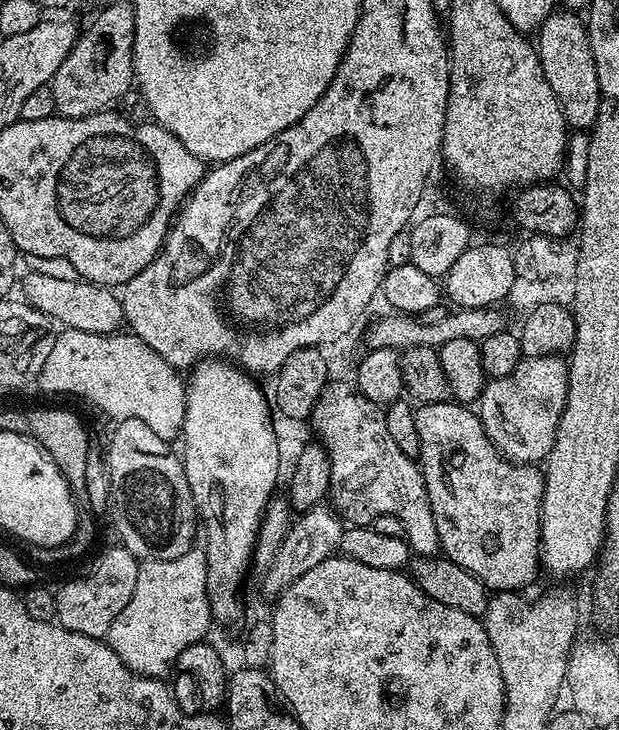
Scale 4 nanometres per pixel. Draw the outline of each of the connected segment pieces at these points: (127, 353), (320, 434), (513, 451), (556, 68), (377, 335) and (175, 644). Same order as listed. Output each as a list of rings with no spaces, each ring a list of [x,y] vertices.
[[[74,330],[74,336],[86,342],[90,350],[90,368],[47,368],[44,370],[44,385],[53,389],[82,391],[92,400],[109,407],[116,416],[143,416],[146,426],[158,434],[158,438],[169,442],[181,435],[186,418],[186,380],[146,342],[131,334],[90,334],[86,330]]]
[[[329,383],[318,398],[310,417],[310,425],[316,431],[315,439],[328,452],[330,462],[330,504],[337,516],[352,526],[368,526],[380,515],[393,515],[400,520],[403,535],[408,541],[409,549],[416,556],[441,555],[438,542],[438,526],[434,526],[434,514],[430,506],[428,491],[424,485],[424,473],[417,461],[411,456],[402,454],[386,430],[385,409],[379,404],[370,402],[361,392],[356,391],[351,383]]]
[[[563,355],[530,356],[521,359],[510,374],[485,383],[478,401],[478,415],[490,442],[505,460],[536,466],[547,461],[554,446],[567,393],[568,360]]]
[[[554,10],[536,34],[536,49],[543,76],[563,106],[564,120],[571,129],[591,129],[600,112],[601,88],[585,21],[570,10]]]
[[[503,307],[491,308],[462,308],[449,311],[446,318],[439,322],[426,322],[423,318],[417,318],[412,314],[388,314],[381,320],[376,320],[368,328],[368,348],[394,348],[403,350],[414,346],[430,346],[439,350],[446,342],[453,338],[470,338],[474,341],[482,341],[490,338],[490,334],[498,334],[509,327],[508,316],[503,312]]]
[[[193,546],[181,554],[179,558],[169,560],[145,560],[138,570],[138,583],[134,586],[134,594],[130,594],[130,602],[114,618],[110,626],[106,642],[118,654],[124,665],[139,676],[168,678],[174,672],[178,658],[186,646],[194,646],[205,639],[208,627],[213,627],[212,611],[206,590],[208,577],[208,559],[203,547]]]

